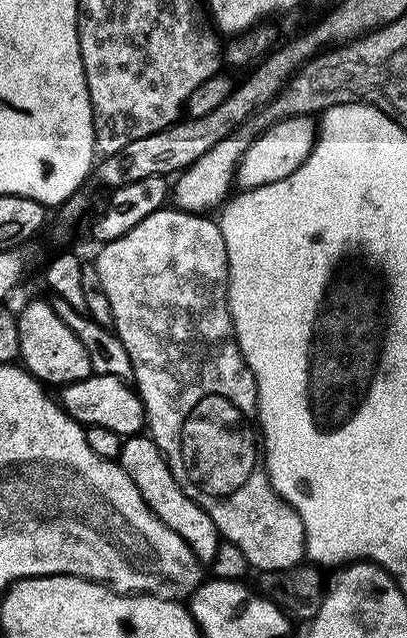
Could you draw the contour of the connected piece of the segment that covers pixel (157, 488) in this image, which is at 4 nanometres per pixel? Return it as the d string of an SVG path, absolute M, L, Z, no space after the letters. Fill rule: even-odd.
M145 436L130 437L122 444L119 458L122 471L127 475L127 479L131 479L131 483L135 483L135 487L139 487L143 503L151 507L153 514L168 529L175 531L179 539L183 539L192 547L202 566L212 566L223 540L221 532L215 527L211 515L207 515L207 511L203 511L203 507L199 507L199 503L195 503L195 499L191 499L187 491L183 491L183 487L179 487L163 451L159 451L156 440L152 436Z

